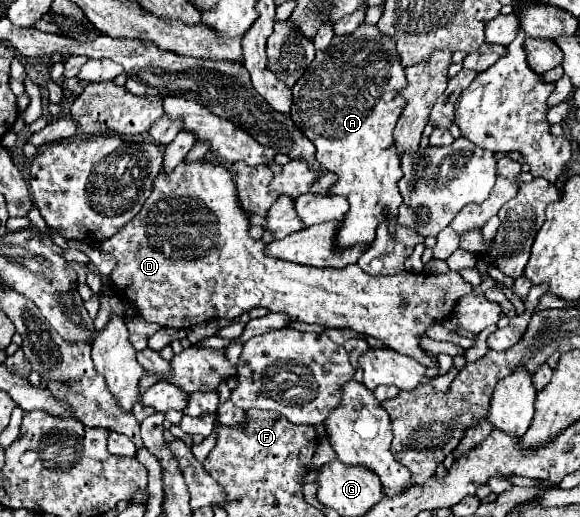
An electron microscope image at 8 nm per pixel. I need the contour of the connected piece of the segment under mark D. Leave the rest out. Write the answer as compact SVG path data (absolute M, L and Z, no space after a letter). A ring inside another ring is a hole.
M180 163L170 175L158 175L150 197L134 221L126 223L116 235L104 239L98 247L116 259L116 269L110 273L116 295L124 295L138 313L160 327L190 329L210 319L226 317L234 319L252 307L266 307L274 313L286 313L292 321L316 323L320 327L352 329L368 337L380 339L390 349L416 357L422 365L436 365L436 357L426 353L418 345L418 337L426 333L426 327L442 321L452 313L456 301L472 291L458 273L448 271L444 275L434 273L408 273L398 275L368 275L356 263L342 269L318 269L302 267L282 259L272 259L262 253L264 241L254 241L248 233L248 217L242 211L236 195L236 185L228 169L208 163Z

